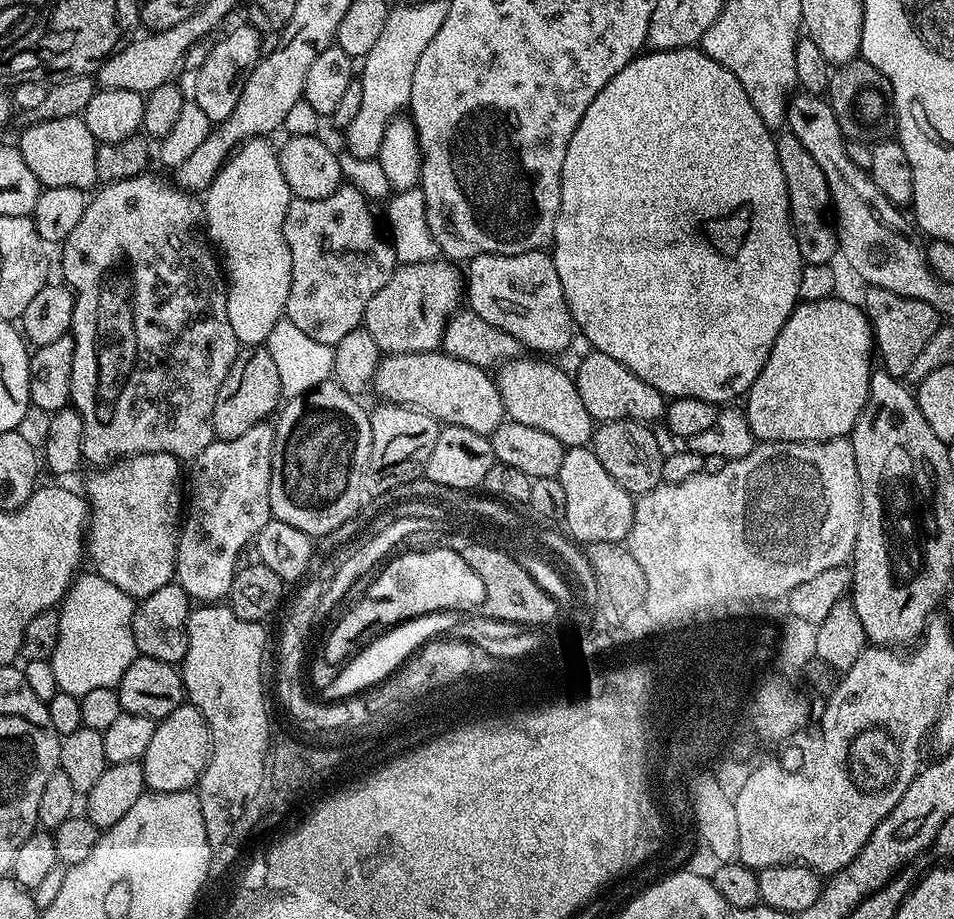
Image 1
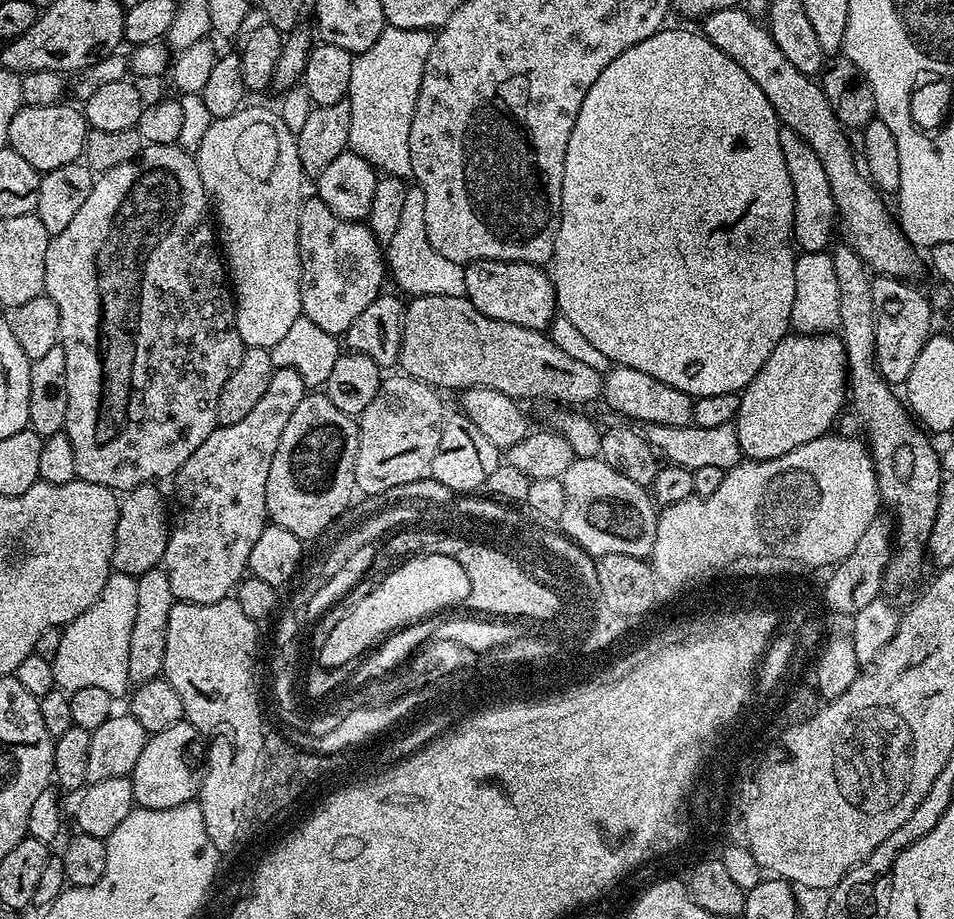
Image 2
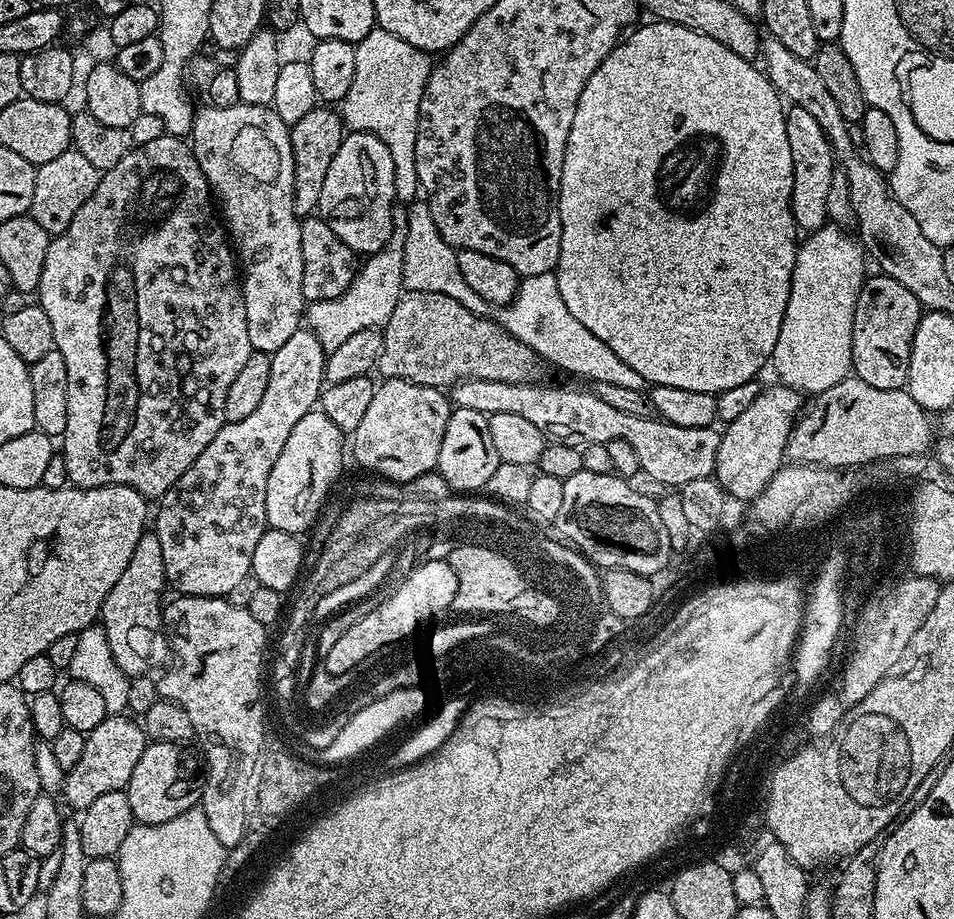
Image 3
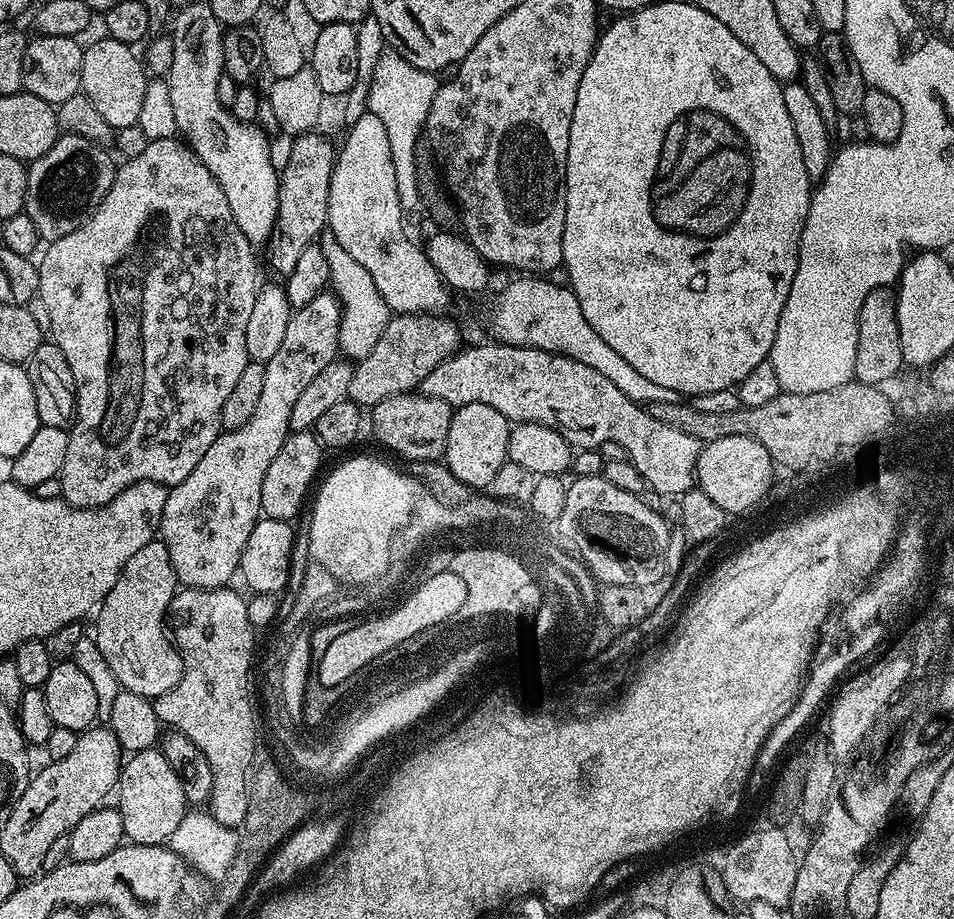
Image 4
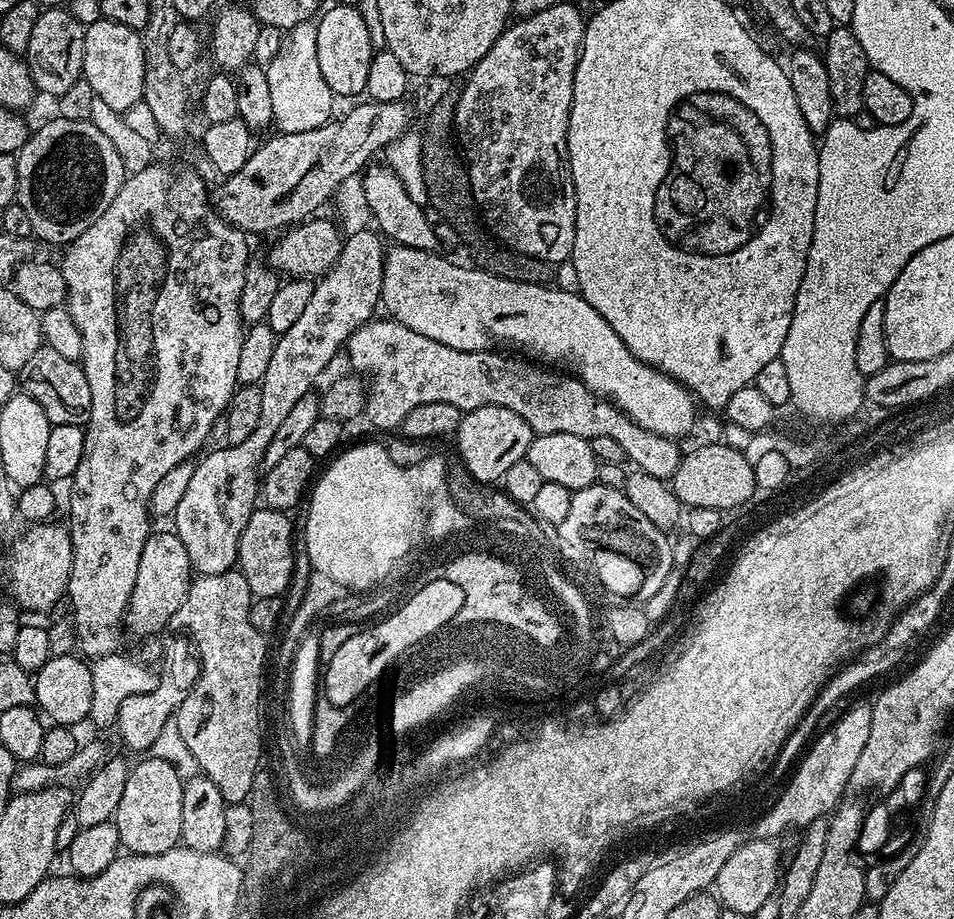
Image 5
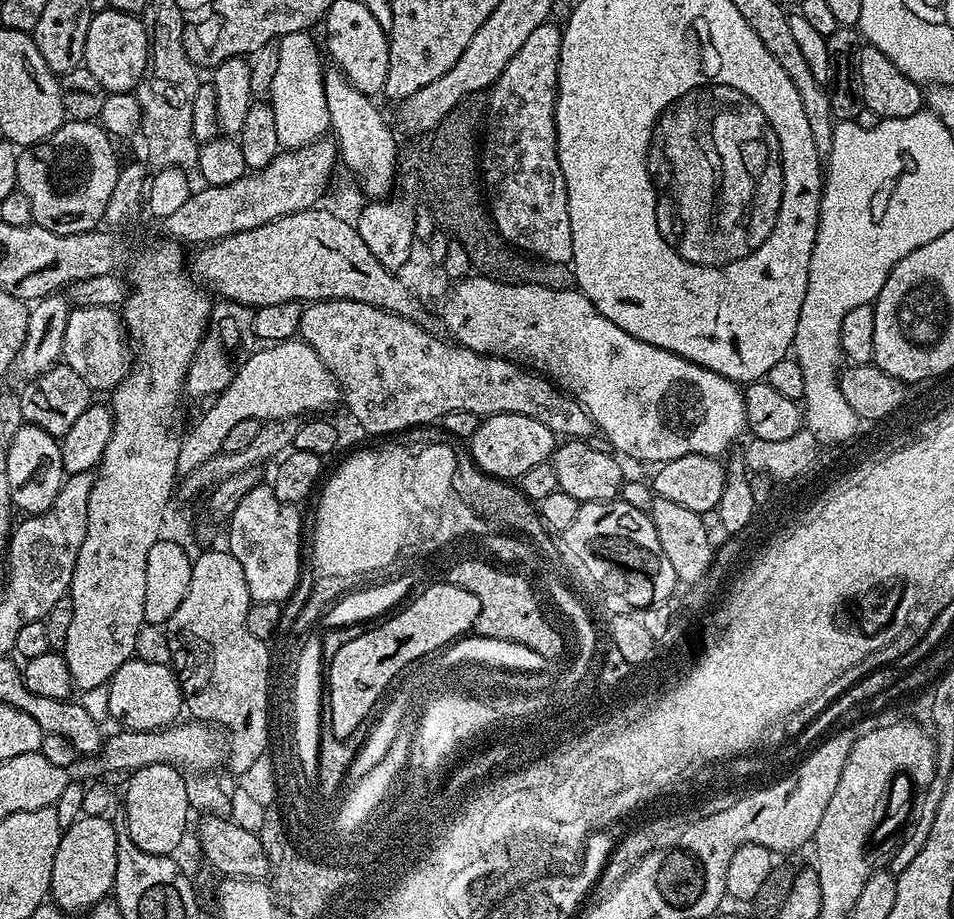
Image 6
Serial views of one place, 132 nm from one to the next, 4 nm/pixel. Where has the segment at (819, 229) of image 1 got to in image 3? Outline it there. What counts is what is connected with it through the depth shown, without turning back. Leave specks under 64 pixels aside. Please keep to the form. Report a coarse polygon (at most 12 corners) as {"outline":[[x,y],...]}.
{"outline":[[785,111],[794,161],[792,217],[811,234],[826,220],[838,167],[810,113]]}

